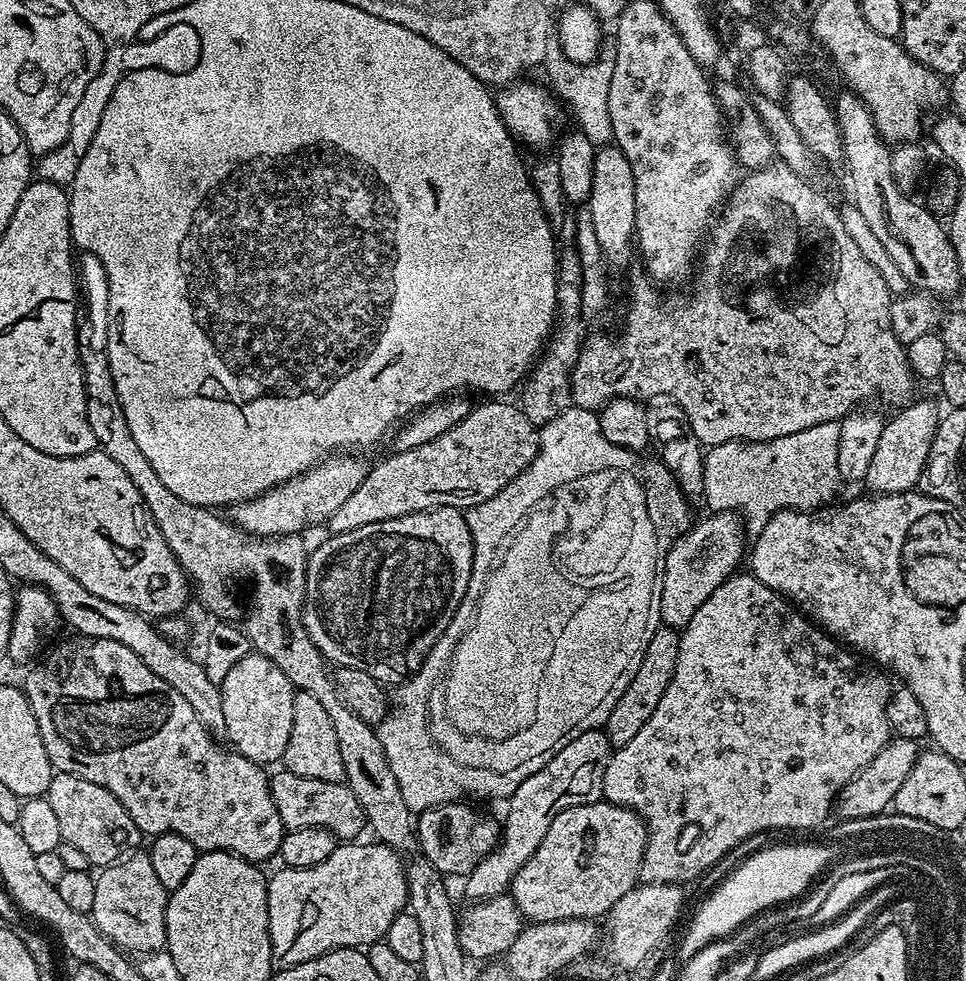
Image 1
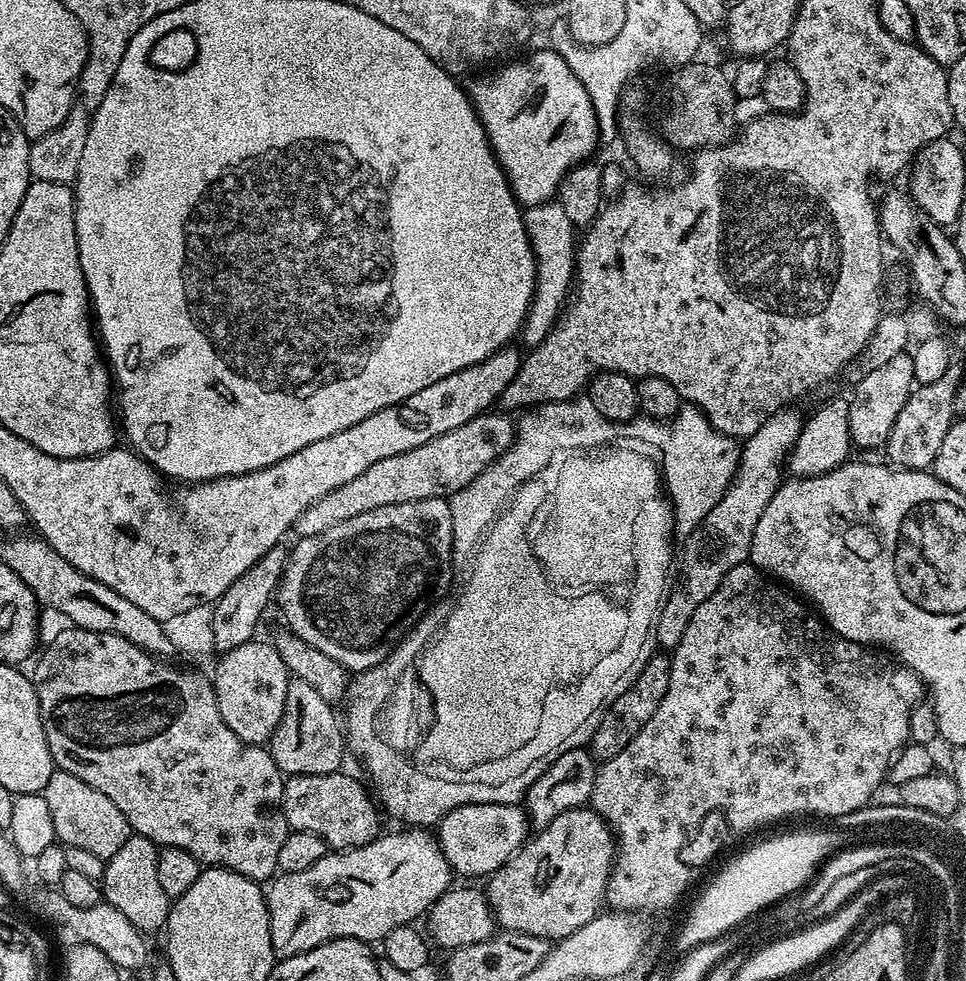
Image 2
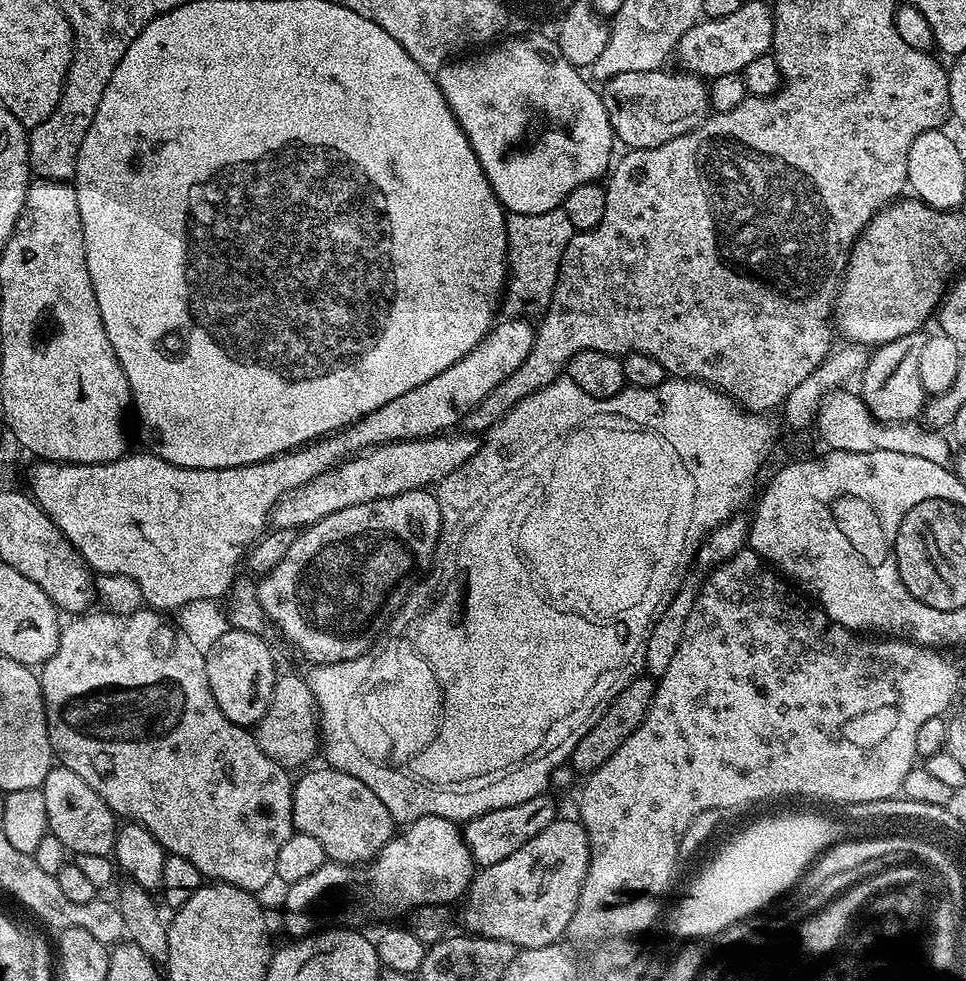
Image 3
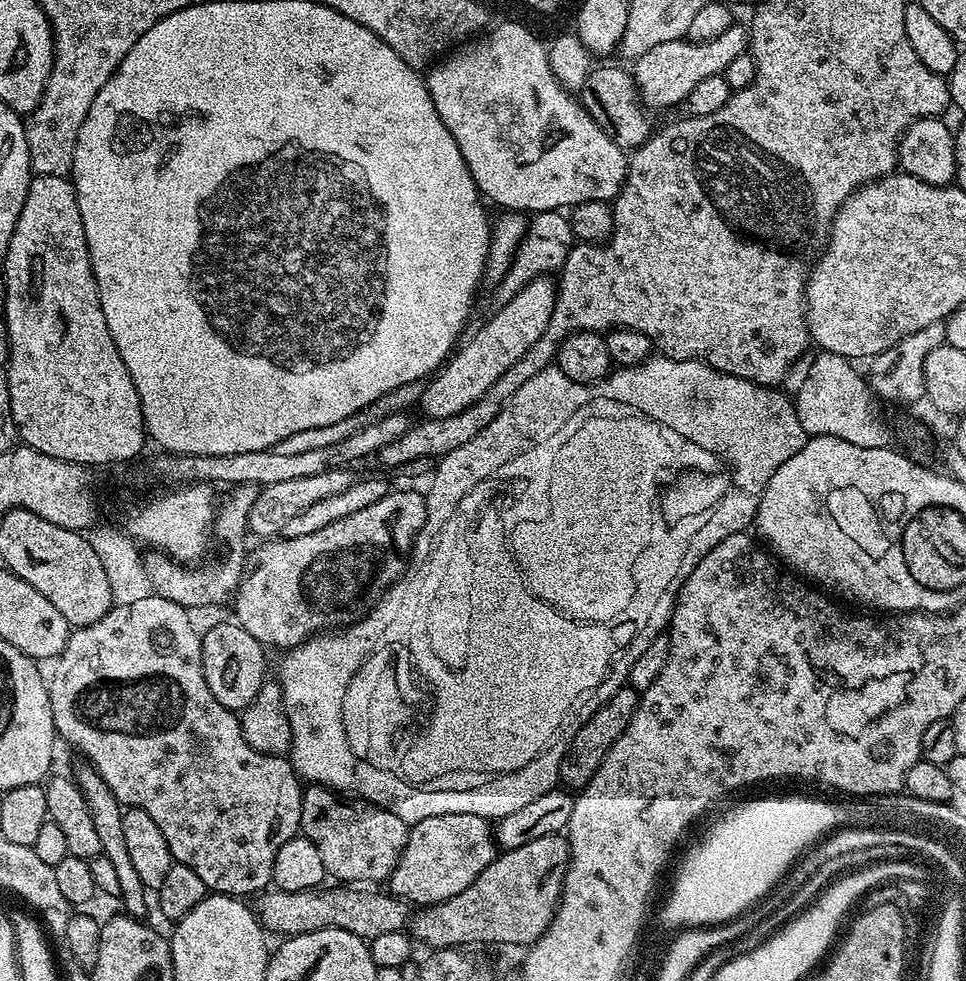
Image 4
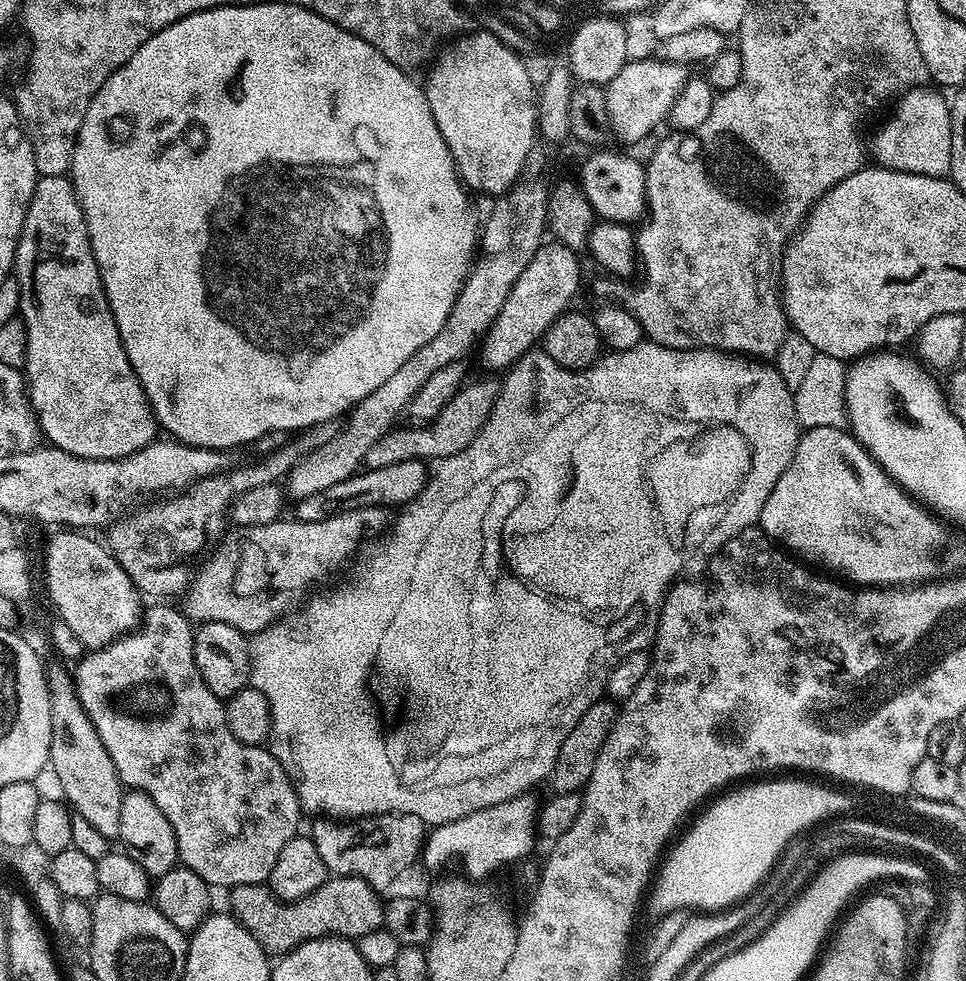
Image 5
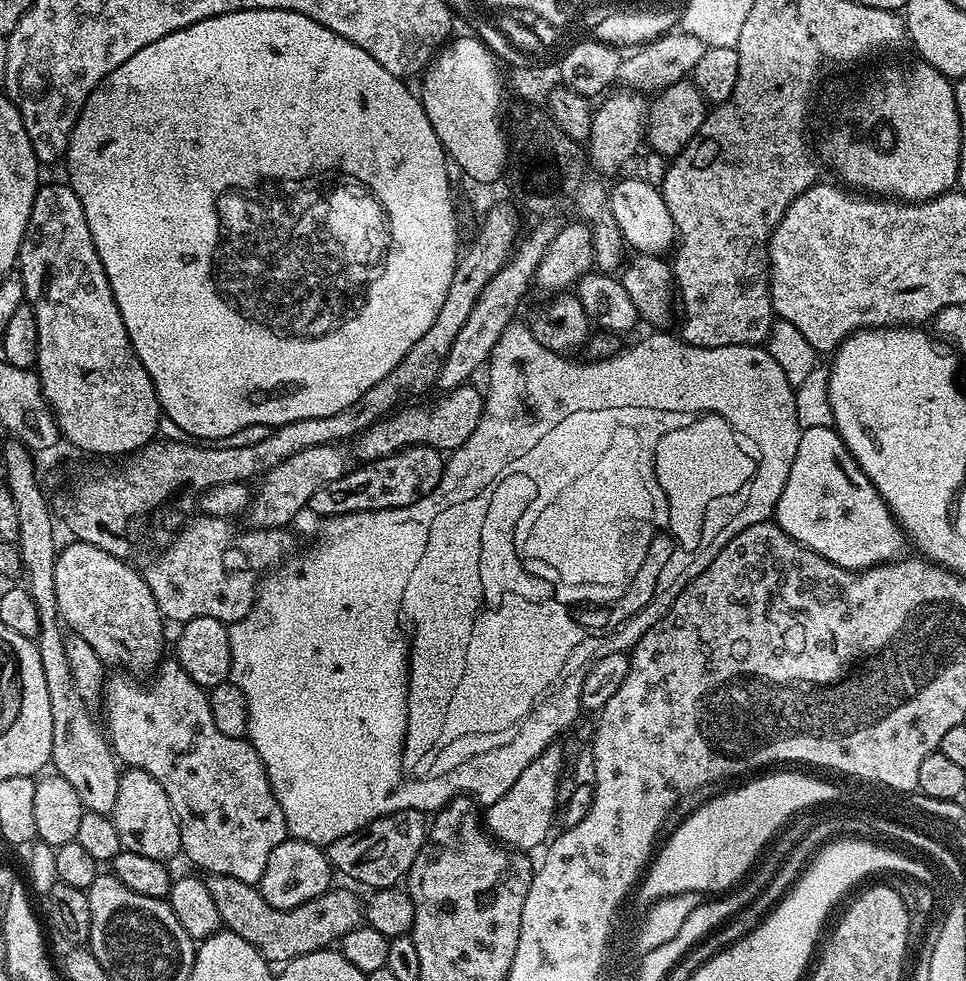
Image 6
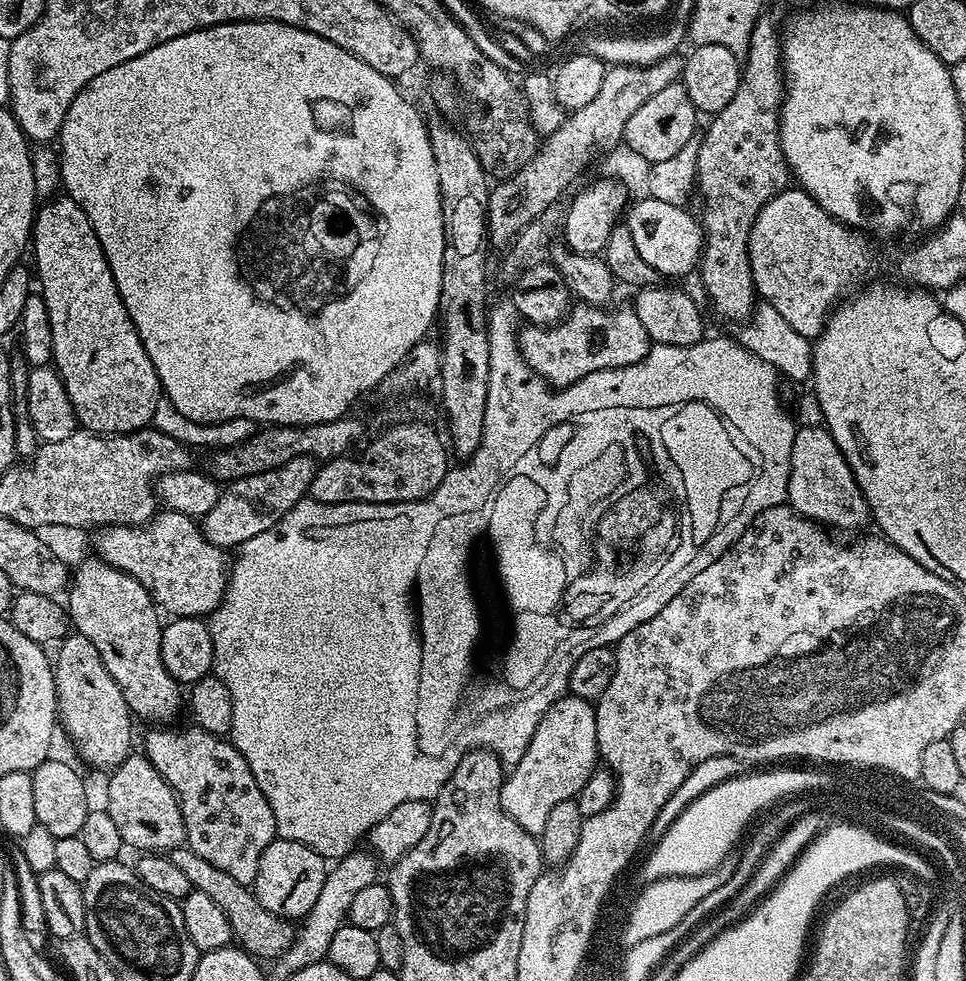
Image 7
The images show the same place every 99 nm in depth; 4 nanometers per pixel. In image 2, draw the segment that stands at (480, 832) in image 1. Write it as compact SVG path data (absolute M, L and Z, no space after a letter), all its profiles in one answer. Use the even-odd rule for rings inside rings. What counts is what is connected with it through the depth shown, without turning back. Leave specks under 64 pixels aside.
M471 804L460 806L442 818L434 835L453 873L491 877L530 836L528 813L520 804Z

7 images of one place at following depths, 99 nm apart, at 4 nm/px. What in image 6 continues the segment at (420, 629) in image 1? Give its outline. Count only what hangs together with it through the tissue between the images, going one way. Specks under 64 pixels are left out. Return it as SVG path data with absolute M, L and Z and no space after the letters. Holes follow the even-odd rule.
M203 514L197 515L197 517L197 520L189 519L187 523L177 531L172 543L155 557L157 560L154 561L148 569L143 569L142 575L144 581L150 586L150 594L154 598L154 602L158 606L158 610L165 621L172 622L172 620L176 620L175 622L183 622L185 620L193 620L194 618L218 618L226 625L234 624L236 621L241 620L245 614L252 609L252 604L256 601L256 594L261 579L265 573L273 566L279 565L281 561L285 559L286 553L289 551L287 548L292 544L292 536L288 533L290 531L285 530L283 527L254 528L251 526L243 526L244 528L235 528L235 526L232 525L234 523L229 522L227 519L220 519L218 517L206 516Z

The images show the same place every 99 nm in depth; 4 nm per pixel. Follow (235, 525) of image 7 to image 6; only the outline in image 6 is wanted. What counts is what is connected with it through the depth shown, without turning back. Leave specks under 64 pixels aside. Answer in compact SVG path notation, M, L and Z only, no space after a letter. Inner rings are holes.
M333 444L314 446L302 450L301 453L292 454L285 462L280 462L278 466L265 472L251 493L251 504L246 509L247 523L254 528L287 527L287 523L307 507L315 490L344 475L346 465L341 450L339 445Z

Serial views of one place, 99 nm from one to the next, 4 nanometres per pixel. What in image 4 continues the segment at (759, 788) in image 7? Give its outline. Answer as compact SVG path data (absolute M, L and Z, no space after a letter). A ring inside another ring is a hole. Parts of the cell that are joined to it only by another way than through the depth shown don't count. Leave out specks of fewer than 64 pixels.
M760 796L757 800L744 800L741 804L736 804L729 810L725 816L720 816L708 829L704 832L704 837L689 850L684 856L684 861L680 864L680 869L676 872L676 877L672 880L672 889L668 892L668 897L664 900L664 905L660 908L660 920L666 927L672 928L671 930L683 930L689 926L711 926L713 924L725 923L737 916L741 912L753 907L757 901L763 900L772 889L785 879L786 873L800 858L813 847L821 838L835 833L839 829L847 829L849 826L857 823L856 816L858 817L857 809L851 808L848 804L835 804L834 801L828 800L815 800L812 796Z

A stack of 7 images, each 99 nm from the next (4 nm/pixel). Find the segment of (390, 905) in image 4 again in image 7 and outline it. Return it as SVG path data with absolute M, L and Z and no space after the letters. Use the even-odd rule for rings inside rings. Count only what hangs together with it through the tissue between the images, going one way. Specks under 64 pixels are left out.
M181 846L168 853L171 861L182 874L186 874L193 889L209 895L222 910L226 911L235 941L254 958L274 960L282 955L286 949L296 941L296 928L293 921L283 916L271 915L260 902L257 901L255 891L247 884L235 881L230 874L223 873L210 862L194 854L192 848Z

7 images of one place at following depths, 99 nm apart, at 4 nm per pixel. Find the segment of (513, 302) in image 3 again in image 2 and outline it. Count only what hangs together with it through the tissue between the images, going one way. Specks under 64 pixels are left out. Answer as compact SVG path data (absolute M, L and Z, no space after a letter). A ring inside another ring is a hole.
M551 200L545 204L534 204L523 211L524 225L530 238L532 252L536 260L535 294L528 308L527 318L521 328L521 341L528 348L541 344L556 324L567 303L575 277L575 254L578 234L562 206Z

